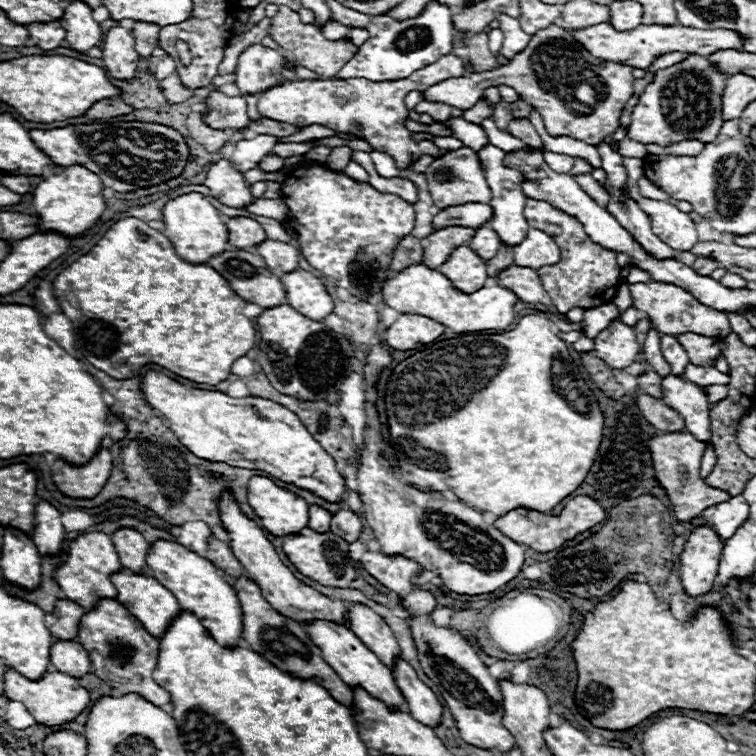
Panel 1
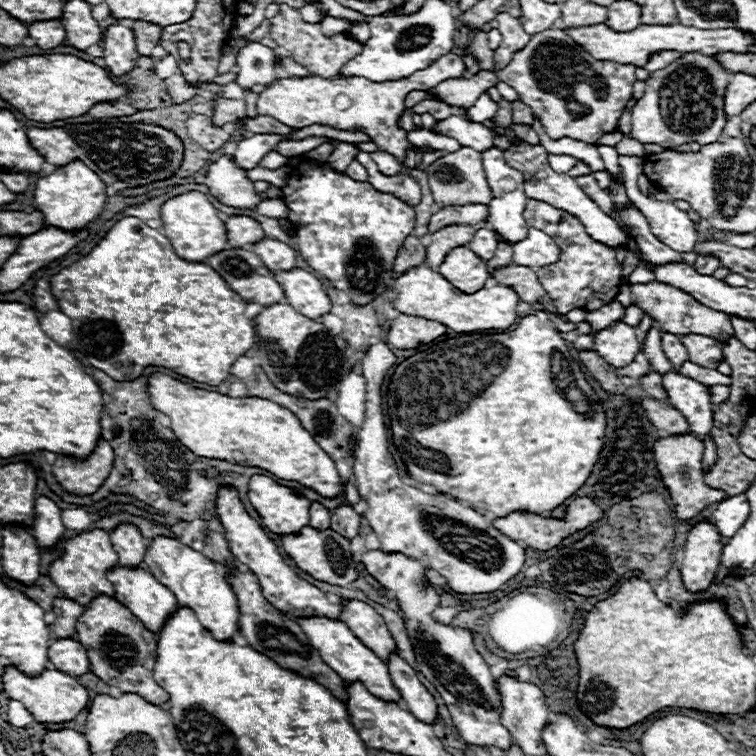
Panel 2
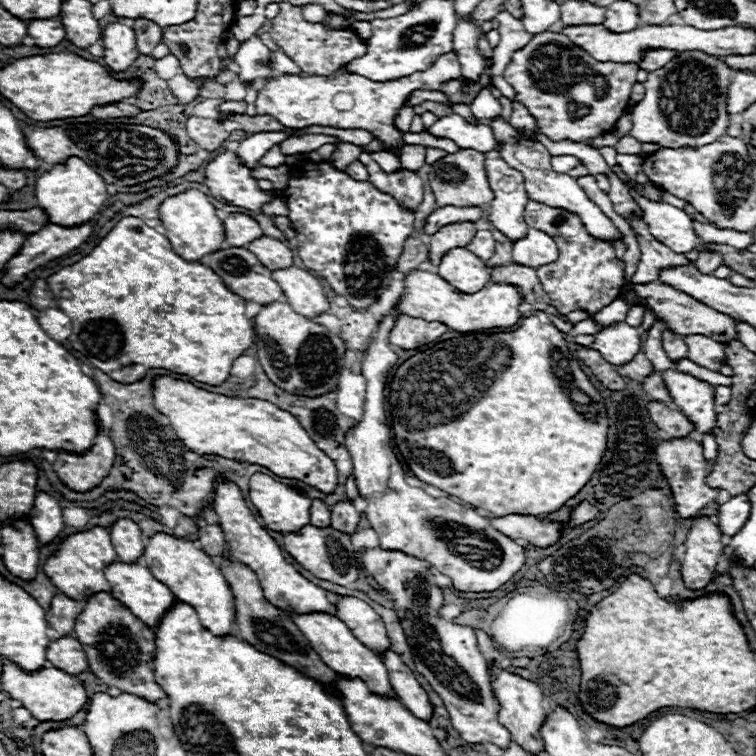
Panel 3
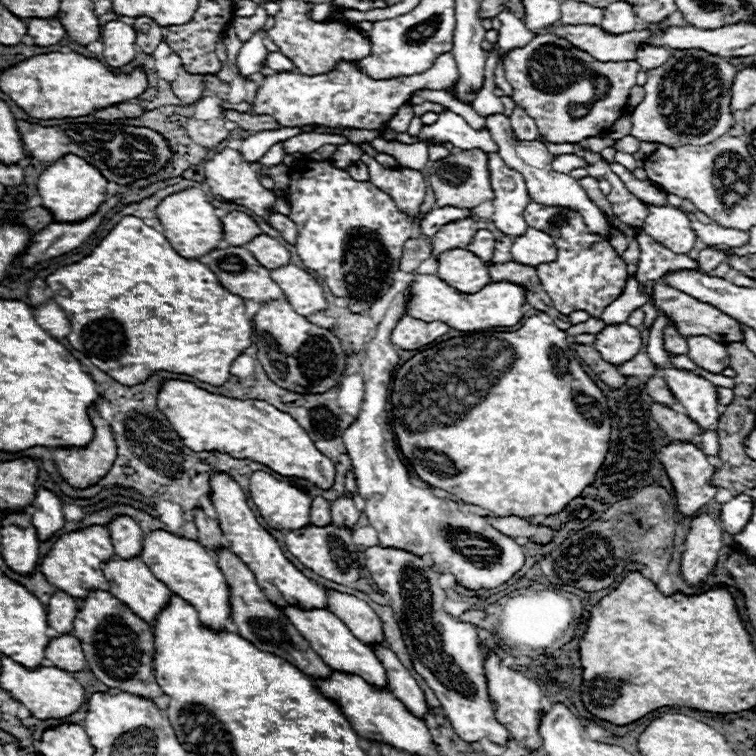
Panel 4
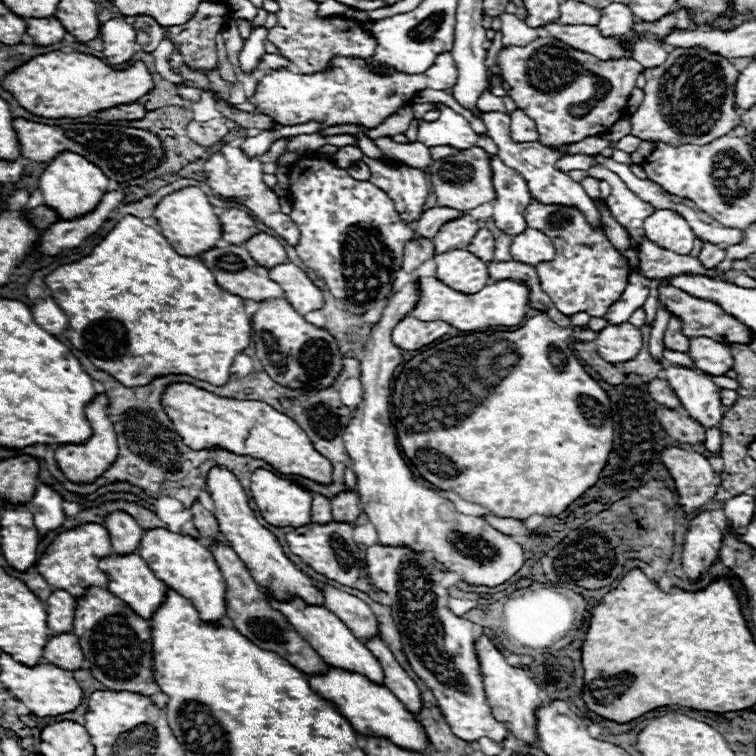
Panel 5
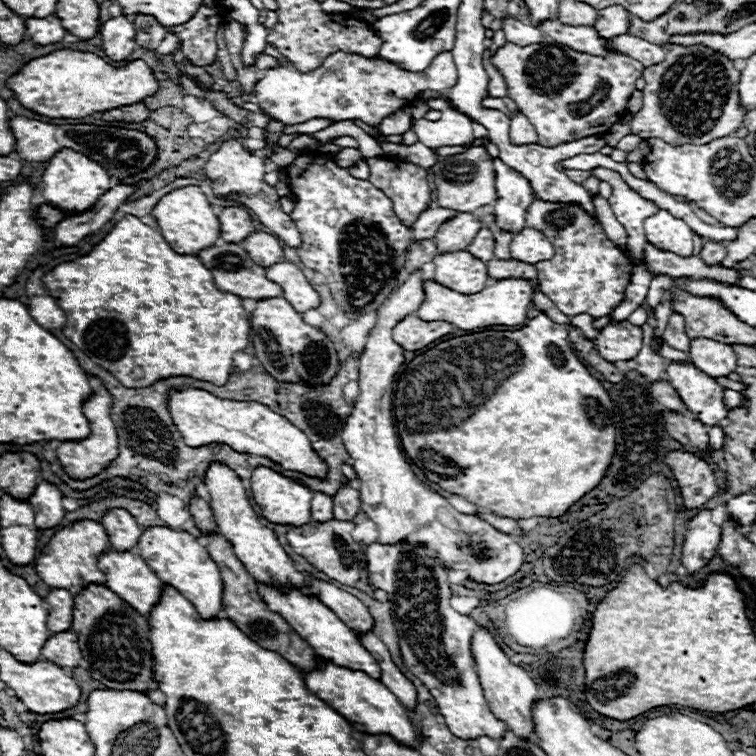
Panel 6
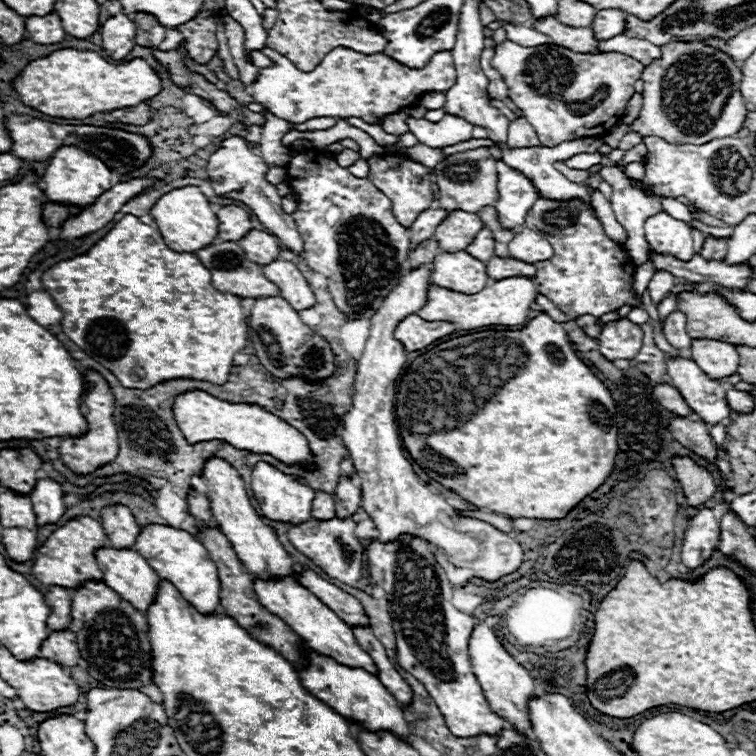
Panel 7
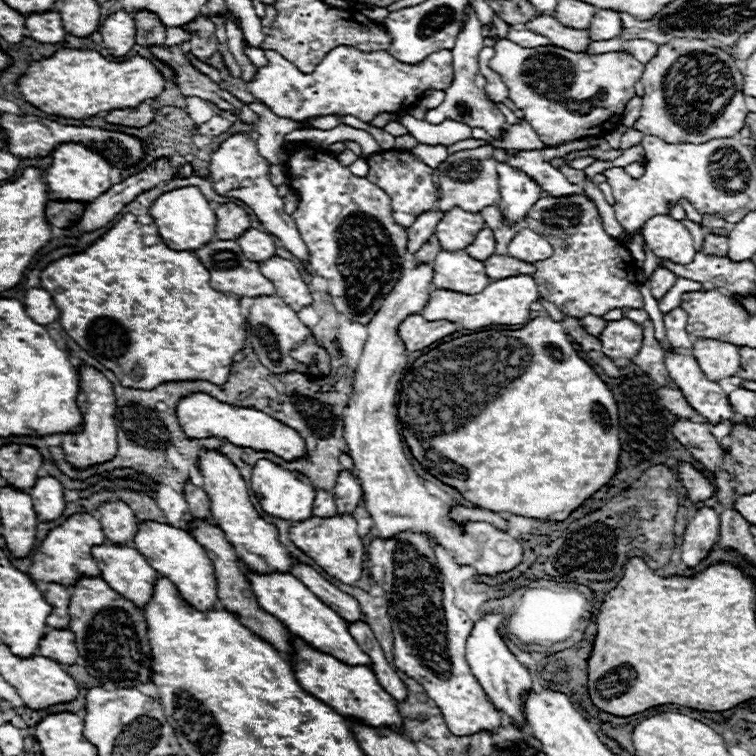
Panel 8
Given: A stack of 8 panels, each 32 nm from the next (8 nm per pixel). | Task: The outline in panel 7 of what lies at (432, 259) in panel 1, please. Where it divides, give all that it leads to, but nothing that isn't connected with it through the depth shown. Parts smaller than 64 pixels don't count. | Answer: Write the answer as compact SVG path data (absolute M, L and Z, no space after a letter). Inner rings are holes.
M452 210L446 220L442 220L436 228L436 240L440 250L464 250L472 244L474 236L484 228L484 222L478 214Z

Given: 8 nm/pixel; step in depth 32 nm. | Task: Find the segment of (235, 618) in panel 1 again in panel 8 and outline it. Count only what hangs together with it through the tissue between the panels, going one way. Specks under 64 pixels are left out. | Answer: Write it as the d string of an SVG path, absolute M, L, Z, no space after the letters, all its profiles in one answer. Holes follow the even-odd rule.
M138 522L138 532L134 536L134 548L150 560L152 568L160 574L166 576L186 598L190 604L196 608L214 608L216 606L216 578L214 578L214 568L210 560L206 558L204 548L182 528L174 528L170 524L160 524L160 522Z

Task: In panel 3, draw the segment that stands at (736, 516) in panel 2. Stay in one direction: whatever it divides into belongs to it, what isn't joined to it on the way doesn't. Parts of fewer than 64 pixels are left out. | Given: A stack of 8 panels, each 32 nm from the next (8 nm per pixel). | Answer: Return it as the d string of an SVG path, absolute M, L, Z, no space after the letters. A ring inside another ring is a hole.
M738 494L734 498L730 498L728 502L720 504L718 508L718 526L722 528L722 534L726 536L734 536L736 532L740 532L740 528L746 524L746 520L750 518L750 500L746 494Z

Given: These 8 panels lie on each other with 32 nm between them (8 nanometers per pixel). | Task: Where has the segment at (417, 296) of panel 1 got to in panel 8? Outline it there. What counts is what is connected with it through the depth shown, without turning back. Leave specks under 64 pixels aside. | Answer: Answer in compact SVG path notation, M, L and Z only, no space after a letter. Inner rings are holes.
M520 274L520 276L494 280L480 294L474 296L466 296L458 292L446 294L446 290L434 290L430 294L426 308L422 310L422 316L426 316L426 320L454 320L466 330L484 328L490 324L524 324L528 322L530 304L538 298L540 294L536 280L530 274Z

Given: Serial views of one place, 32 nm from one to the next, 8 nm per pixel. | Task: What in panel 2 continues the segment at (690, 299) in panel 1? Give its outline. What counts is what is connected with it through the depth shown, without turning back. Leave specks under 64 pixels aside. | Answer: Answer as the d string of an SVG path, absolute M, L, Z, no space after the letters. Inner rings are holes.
M648 282L648 284L632 284L630 286L632 294L634 294L634 304L638 308L642 308L644 312L648 312L656 324L660 326L660 330L664 332L674 332L674 334L690 334L690 332L700 332L702 336L720 336L716 340L728 340L730 336L734 336L734 328L732 328L732 320L728 314L712 310L704 304L700 304L698 300L694 300L690 294L670 286L670 284L660 284L660 282Z

